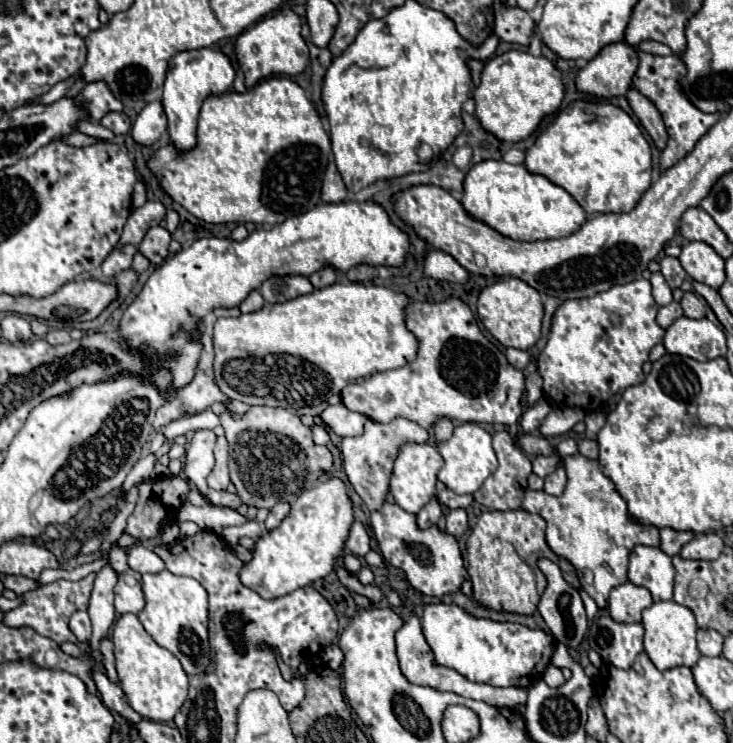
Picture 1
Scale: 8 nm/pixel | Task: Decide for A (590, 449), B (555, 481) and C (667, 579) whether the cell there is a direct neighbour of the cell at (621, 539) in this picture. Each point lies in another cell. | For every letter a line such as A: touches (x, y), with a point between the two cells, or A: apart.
A: touches (587, 456)
B: touches (563, 489)
C: touches (629, 555)

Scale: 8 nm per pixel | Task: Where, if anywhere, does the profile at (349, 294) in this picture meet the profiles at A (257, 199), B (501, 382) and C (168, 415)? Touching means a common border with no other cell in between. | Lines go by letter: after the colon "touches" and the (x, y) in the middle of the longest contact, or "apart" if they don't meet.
A: apart
B: touches (413, 334)
C: touches (213, 369)

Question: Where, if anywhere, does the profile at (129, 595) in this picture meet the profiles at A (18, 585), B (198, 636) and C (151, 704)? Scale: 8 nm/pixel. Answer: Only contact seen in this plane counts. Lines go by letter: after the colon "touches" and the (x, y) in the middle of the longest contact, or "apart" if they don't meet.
A: apart
B: touches (144, 598)
C: touches (130, 612)

